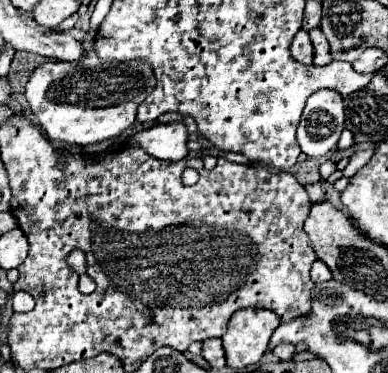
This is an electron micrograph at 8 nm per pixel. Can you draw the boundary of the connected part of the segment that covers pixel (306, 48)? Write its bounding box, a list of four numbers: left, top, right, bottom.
[290,31,314,65]

